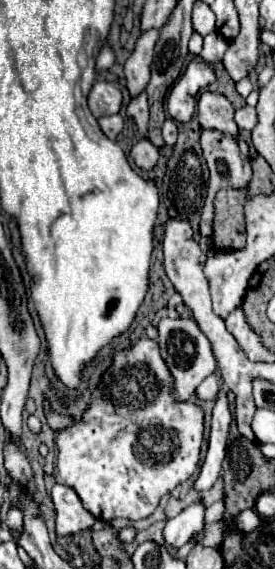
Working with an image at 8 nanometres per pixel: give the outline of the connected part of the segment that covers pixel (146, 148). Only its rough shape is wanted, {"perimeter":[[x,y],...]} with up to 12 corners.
{"perimeter":[[141,139],[131,149],[131,159],[143,171],[157,165],[159,149]]}

